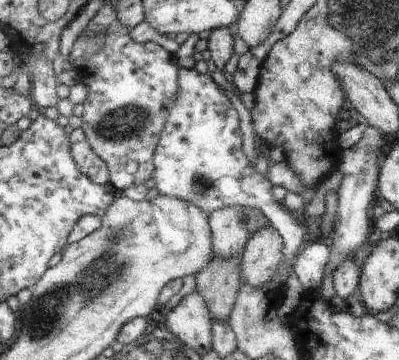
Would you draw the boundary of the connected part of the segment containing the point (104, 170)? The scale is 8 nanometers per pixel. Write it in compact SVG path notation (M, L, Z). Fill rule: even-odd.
M82 128L74 129L71 134L72 156L76 164L88 175L90 180L96 184L105 185L110 183L110 171L108 165L88 144L88 138Z

